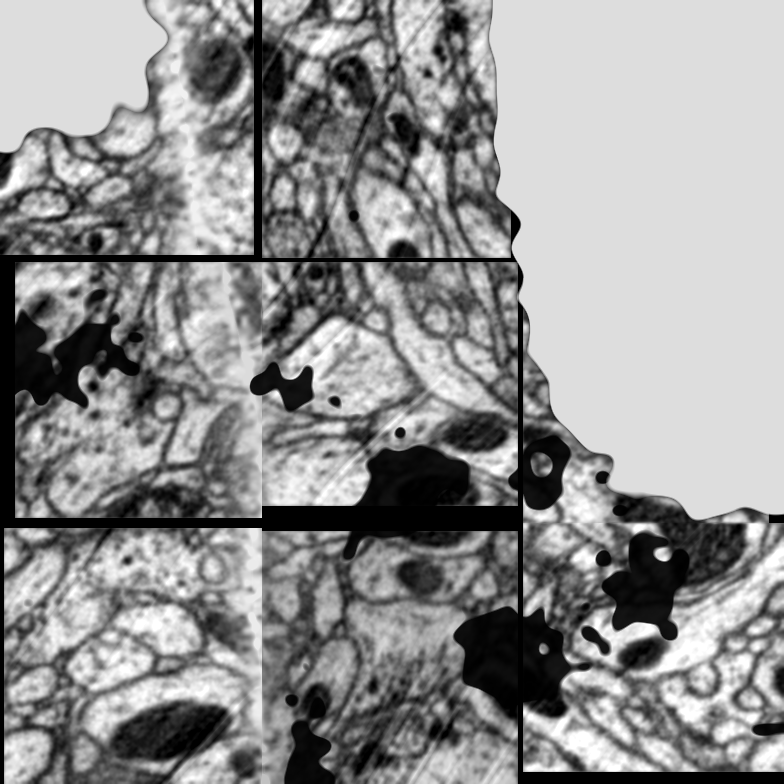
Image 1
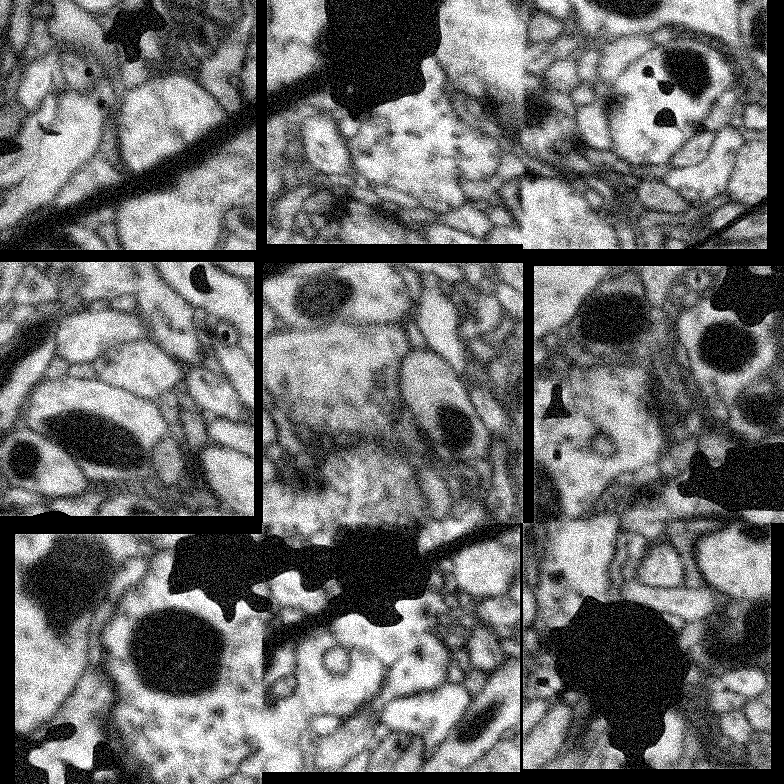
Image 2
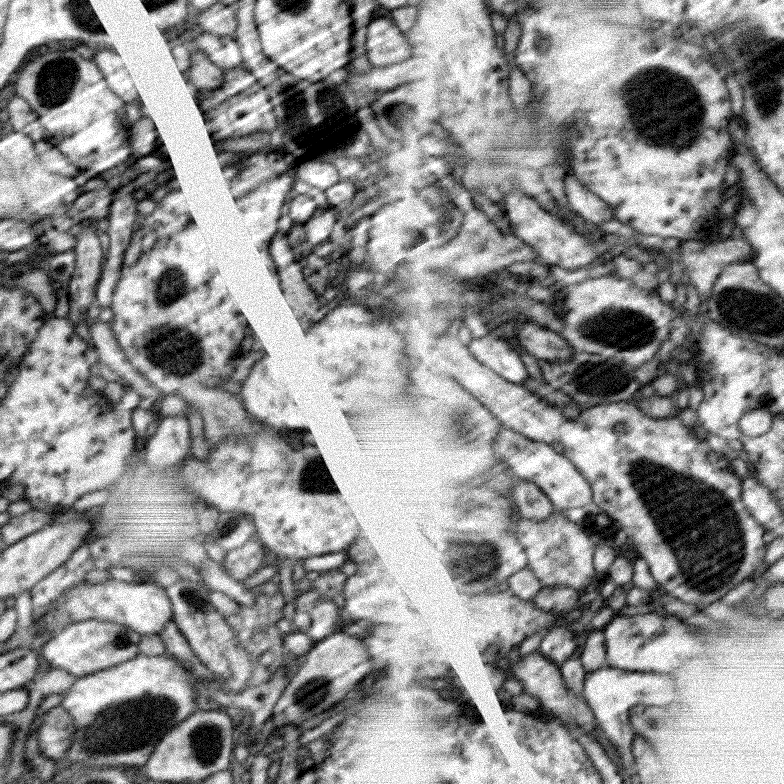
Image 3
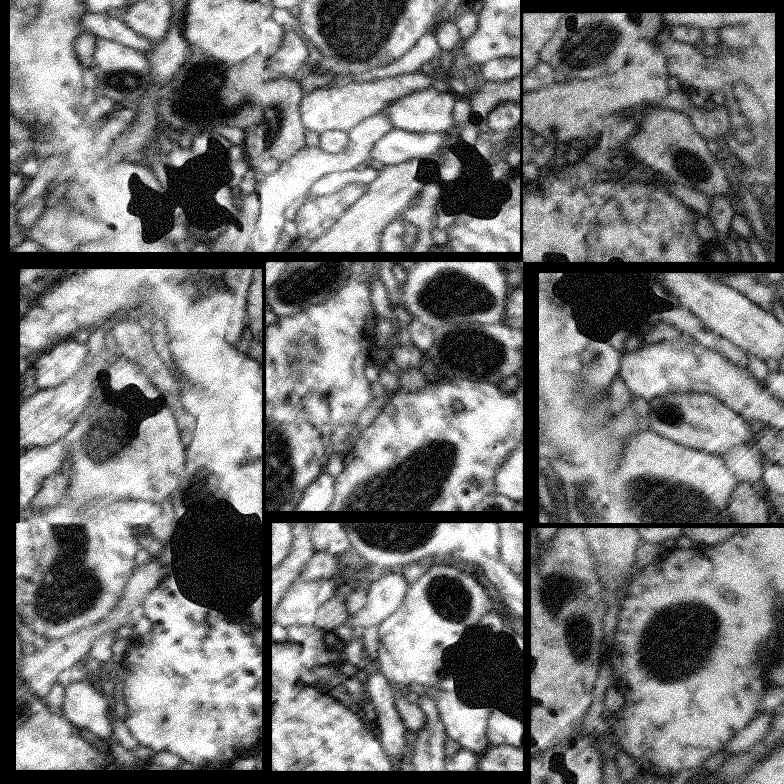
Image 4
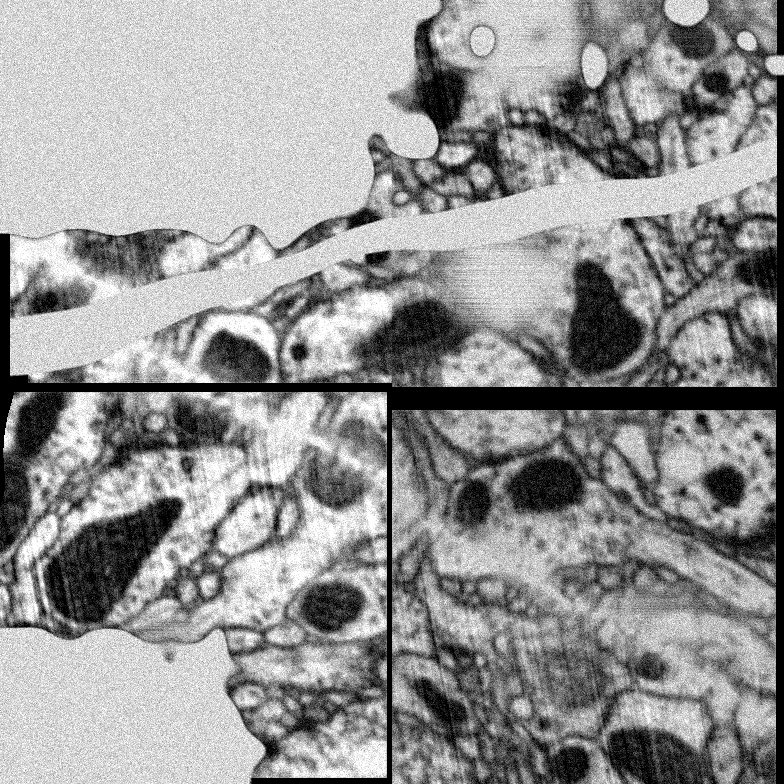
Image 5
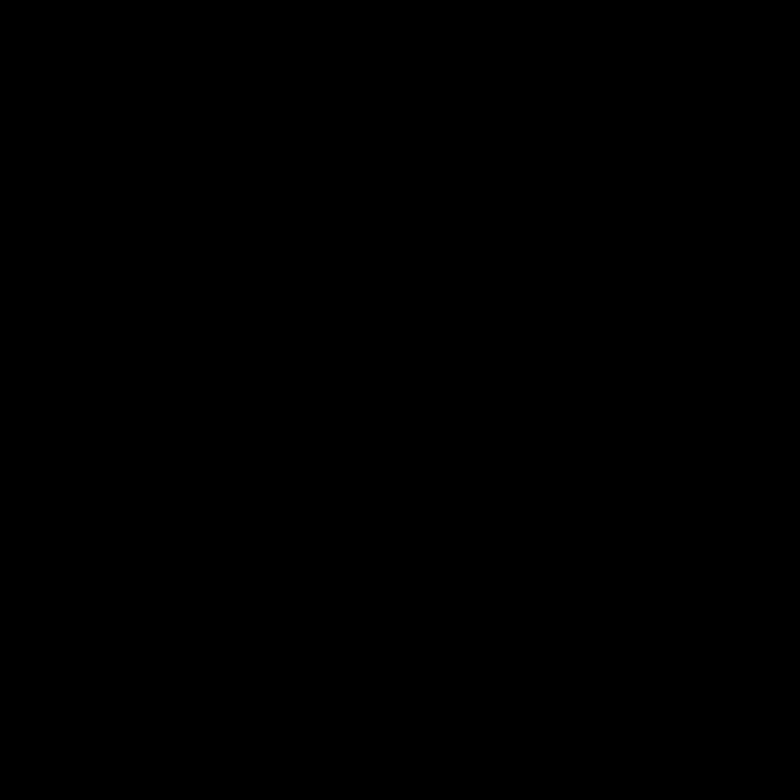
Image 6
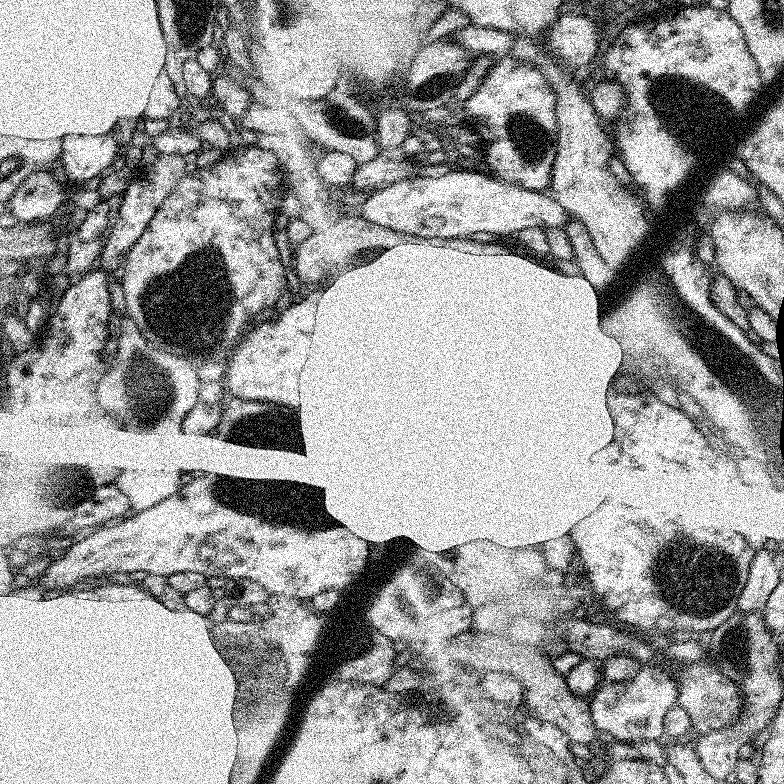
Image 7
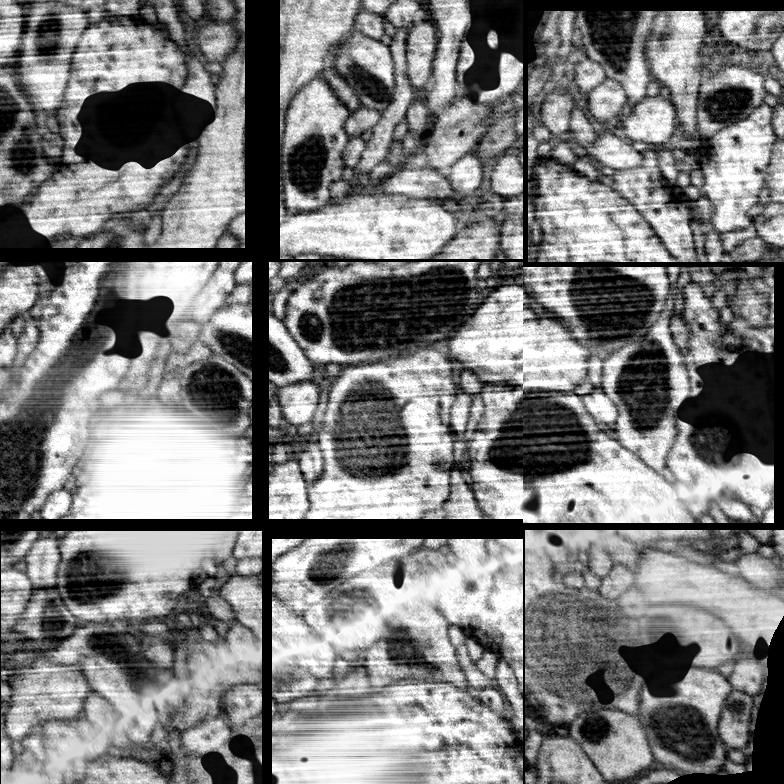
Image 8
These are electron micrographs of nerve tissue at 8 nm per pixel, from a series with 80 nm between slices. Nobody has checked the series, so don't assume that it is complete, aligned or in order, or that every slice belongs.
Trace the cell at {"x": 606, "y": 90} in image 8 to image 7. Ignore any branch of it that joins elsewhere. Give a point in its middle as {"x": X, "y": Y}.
{"x": 195, "y": 80}

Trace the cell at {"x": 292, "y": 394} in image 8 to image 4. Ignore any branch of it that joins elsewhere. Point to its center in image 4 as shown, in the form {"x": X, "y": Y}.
{"x": 67, "y": 358}

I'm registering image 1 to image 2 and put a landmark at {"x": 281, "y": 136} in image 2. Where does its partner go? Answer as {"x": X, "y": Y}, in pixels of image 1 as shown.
{"x": 234, "y": 429}

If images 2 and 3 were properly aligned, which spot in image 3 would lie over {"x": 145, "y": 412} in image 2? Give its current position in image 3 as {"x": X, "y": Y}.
{"x": 86, "y": 692}

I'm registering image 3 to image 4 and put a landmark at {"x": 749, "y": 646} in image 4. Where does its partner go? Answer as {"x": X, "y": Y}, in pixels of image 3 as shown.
{"x": 596, "y": 114}

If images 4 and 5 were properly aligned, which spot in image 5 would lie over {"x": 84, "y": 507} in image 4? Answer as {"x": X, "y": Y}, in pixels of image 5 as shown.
{"x": 319, "y": 547}

